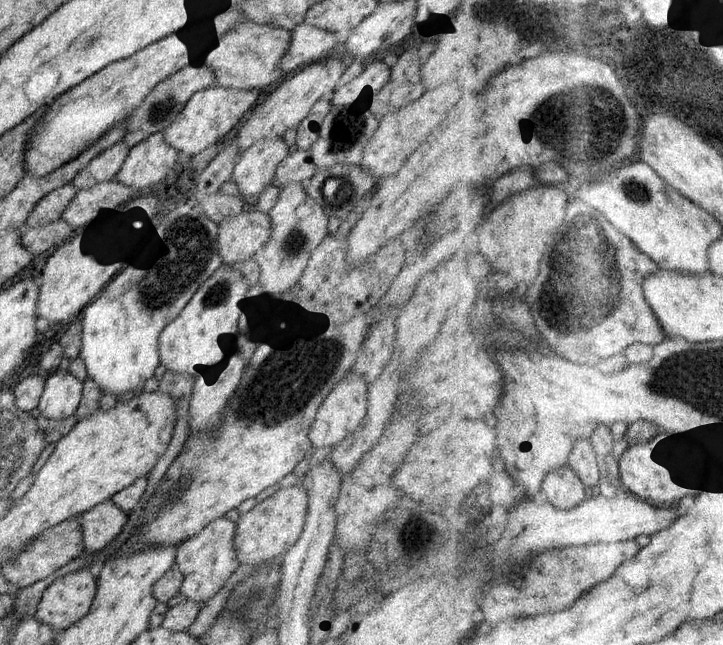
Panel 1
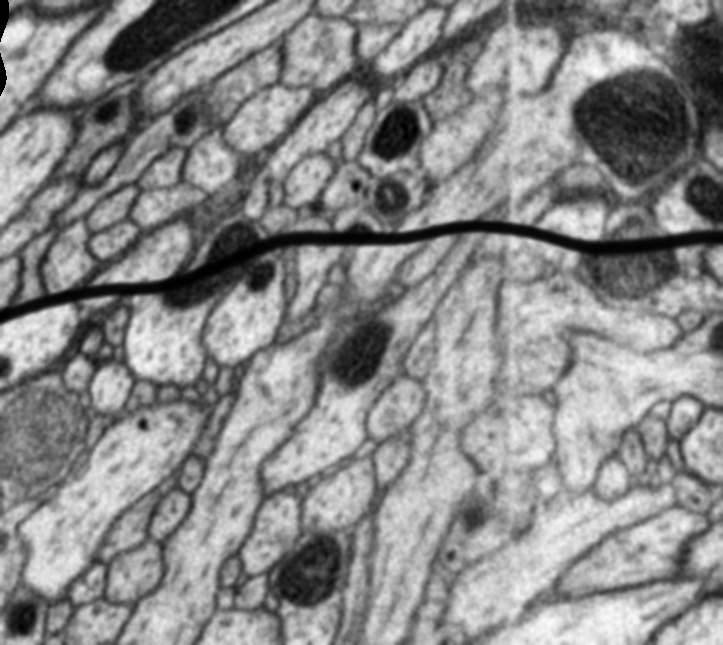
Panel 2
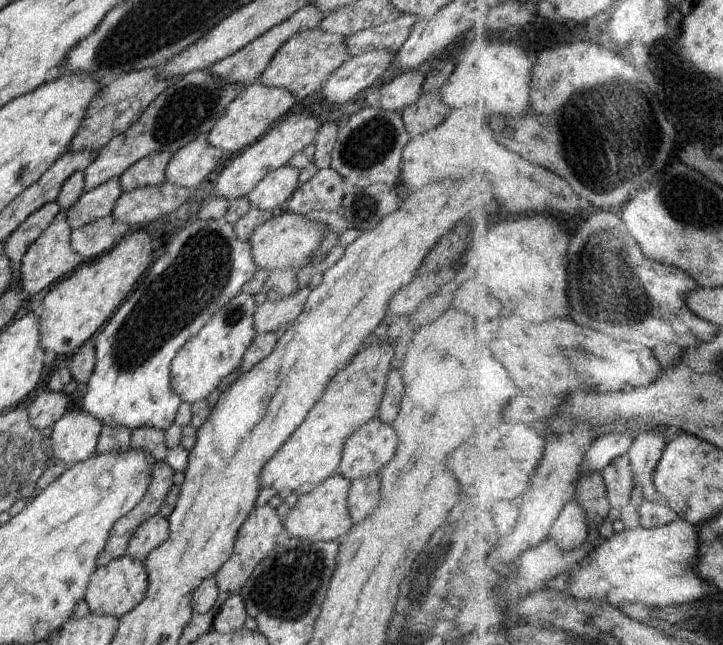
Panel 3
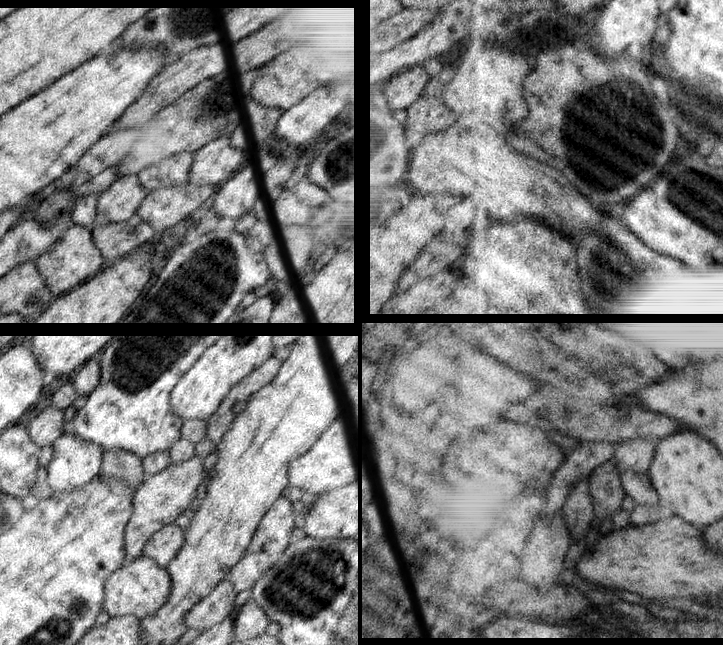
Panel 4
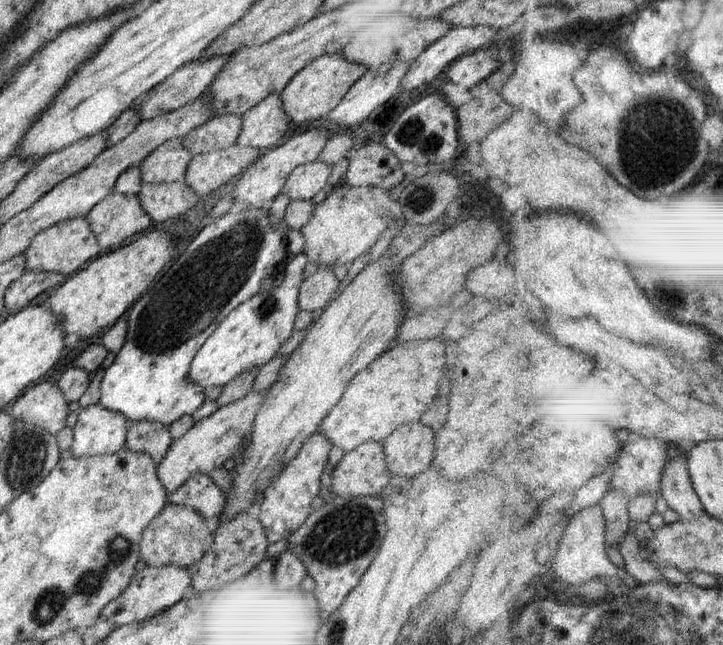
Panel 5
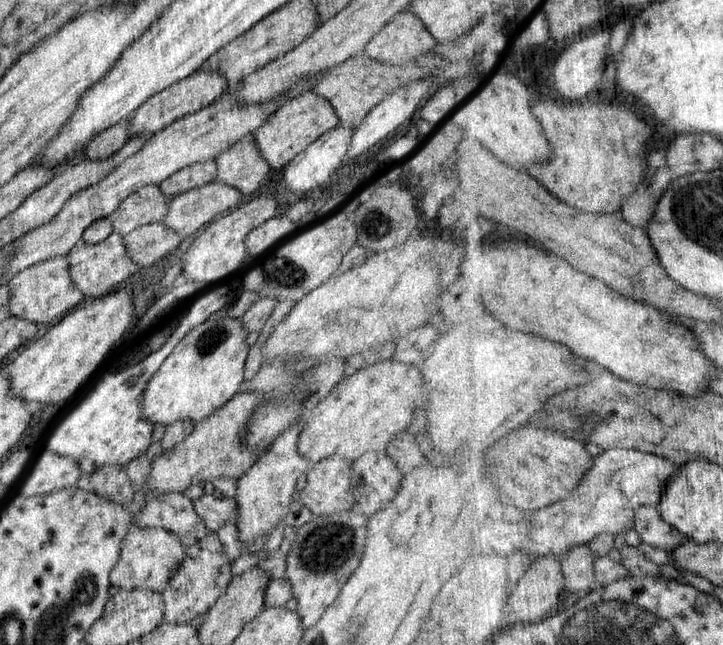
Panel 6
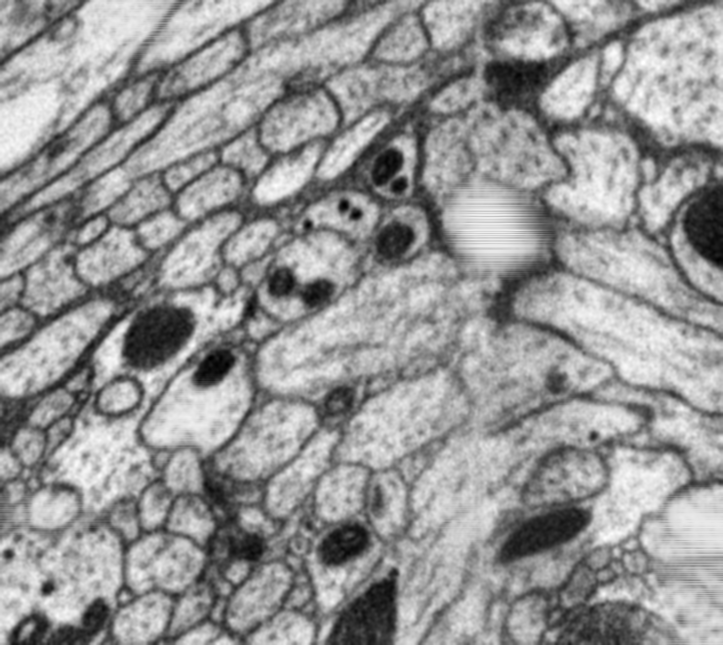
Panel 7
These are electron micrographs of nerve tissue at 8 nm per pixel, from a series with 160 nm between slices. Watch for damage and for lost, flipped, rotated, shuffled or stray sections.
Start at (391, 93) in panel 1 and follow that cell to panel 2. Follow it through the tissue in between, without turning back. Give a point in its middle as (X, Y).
(452, 95)

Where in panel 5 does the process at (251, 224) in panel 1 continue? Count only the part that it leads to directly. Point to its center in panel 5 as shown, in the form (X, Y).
(350, 222)

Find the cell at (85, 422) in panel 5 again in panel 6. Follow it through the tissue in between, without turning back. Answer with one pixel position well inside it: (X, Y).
(45, 472)

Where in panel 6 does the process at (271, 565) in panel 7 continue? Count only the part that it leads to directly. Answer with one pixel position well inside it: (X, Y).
(244, 600)

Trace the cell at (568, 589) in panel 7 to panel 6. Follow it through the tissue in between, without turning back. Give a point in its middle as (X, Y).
(580, 564)

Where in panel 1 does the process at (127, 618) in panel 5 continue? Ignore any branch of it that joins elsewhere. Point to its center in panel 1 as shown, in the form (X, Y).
(30, 635)

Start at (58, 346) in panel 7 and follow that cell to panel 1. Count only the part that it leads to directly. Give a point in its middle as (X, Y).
(74, 275)

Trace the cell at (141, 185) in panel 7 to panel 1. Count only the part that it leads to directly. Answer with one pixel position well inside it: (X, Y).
(49, 209)

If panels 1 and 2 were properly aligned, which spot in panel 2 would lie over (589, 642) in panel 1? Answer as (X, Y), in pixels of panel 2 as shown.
(649, 615)

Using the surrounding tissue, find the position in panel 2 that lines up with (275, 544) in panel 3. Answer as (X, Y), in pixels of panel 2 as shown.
(304, 522)

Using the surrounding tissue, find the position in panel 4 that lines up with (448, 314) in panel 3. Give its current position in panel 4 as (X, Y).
(442, 309)

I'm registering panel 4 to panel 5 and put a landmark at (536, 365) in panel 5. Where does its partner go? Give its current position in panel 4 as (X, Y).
(485, 383)

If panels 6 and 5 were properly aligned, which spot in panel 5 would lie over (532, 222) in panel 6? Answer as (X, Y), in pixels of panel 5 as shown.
(581, 212)

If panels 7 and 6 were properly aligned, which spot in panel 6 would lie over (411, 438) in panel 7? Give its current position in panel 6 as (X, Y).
(404, 431)

